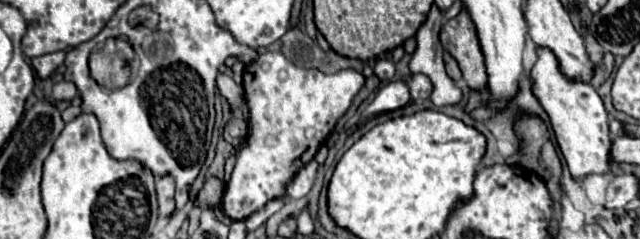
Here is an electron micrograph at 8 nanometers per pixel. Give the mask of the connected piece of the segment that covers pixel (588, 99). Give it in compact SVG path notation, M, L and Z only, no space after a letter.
M536 47L536 63L530 69L532 93L550 117L550 125L556 135L556 143L570 167L574 179L582 179L590 173L606 173L610 169L610 137L608 117L604 103L596 89L584 81L570 81L560 69L558 59L546 47Z

